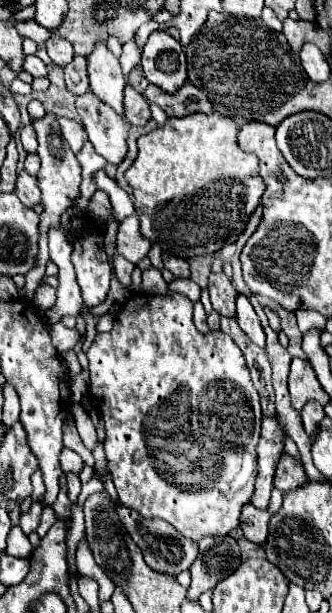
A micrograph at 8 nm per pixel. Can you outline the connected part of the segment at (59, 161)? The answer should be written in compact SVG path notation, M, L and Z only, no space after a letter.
M46 113L44 119L32 121L36 135L38 135L38 155L40 155L40 171L38 171L38 185L42 191L42 201L44 201L44 213L40 215L40 253L38 253L38 265L26 275L26 283L22 289L18 289L20 297L26 301L34 299L36 287L40 283L40 279L44 277L44 269L46 269L46 261L48 261L48 241L46 241L46 233L50 225L60 223L60 215L66 211L66 205L74 205L74 199L80 197L80 163L76 159L76 155L72 153L72 149L68 147L68 143L60 137L60 127L56 121L56 115Z

